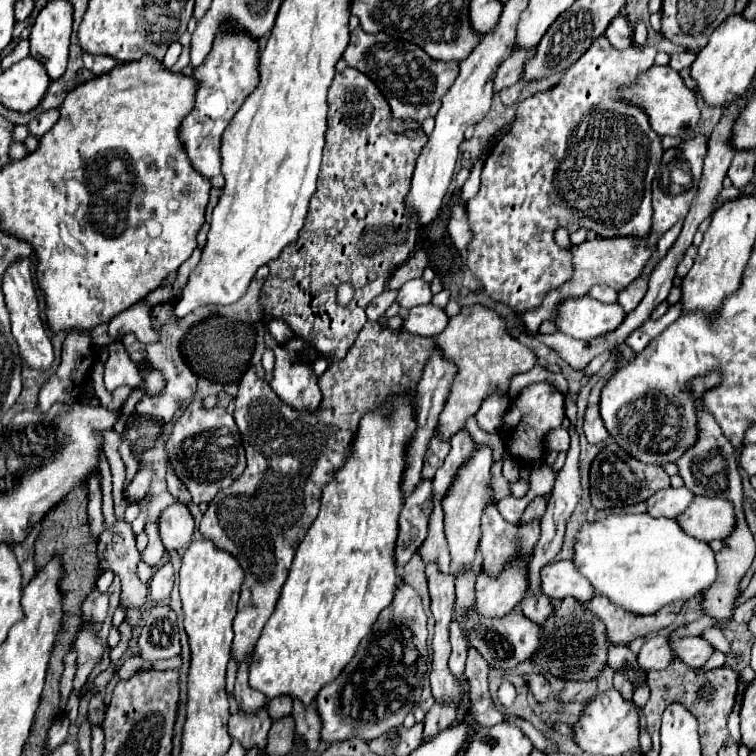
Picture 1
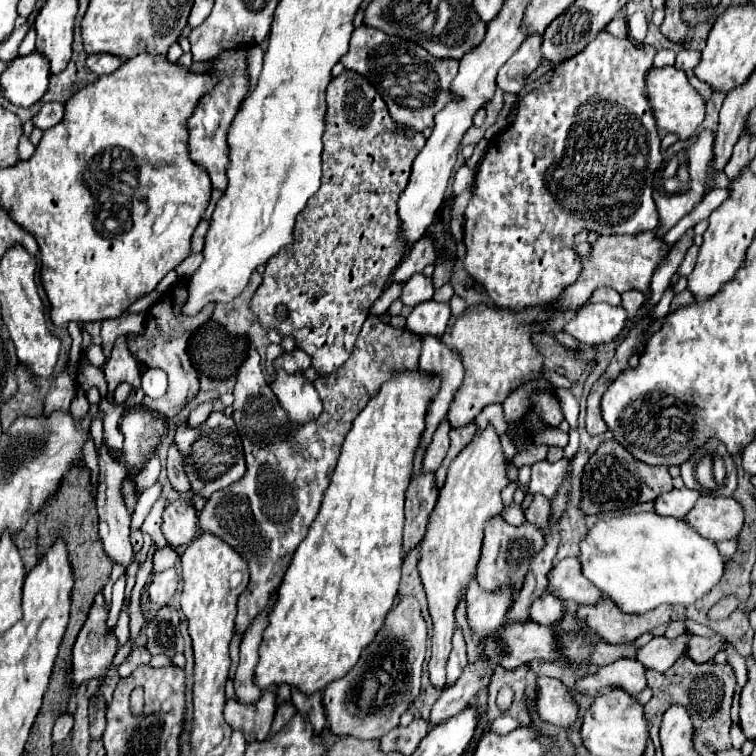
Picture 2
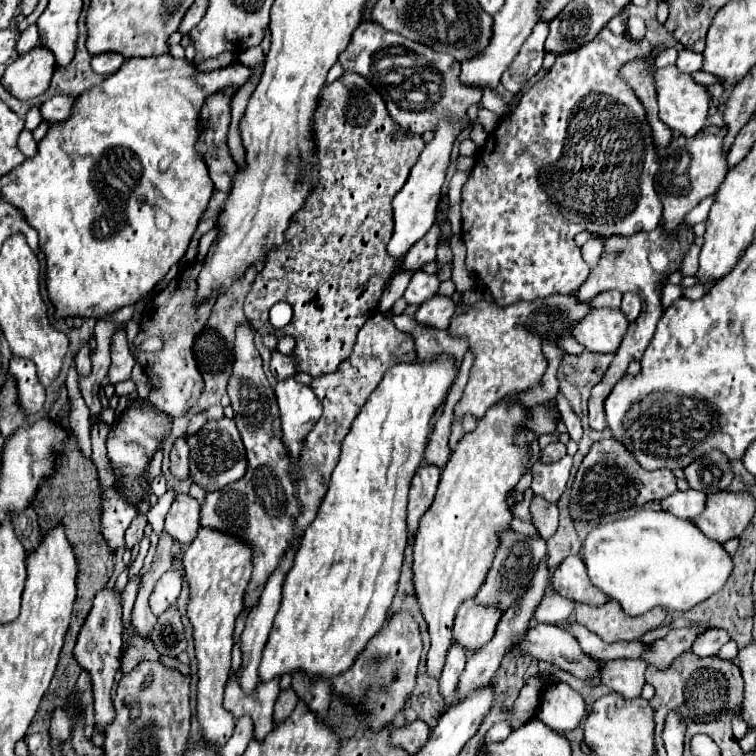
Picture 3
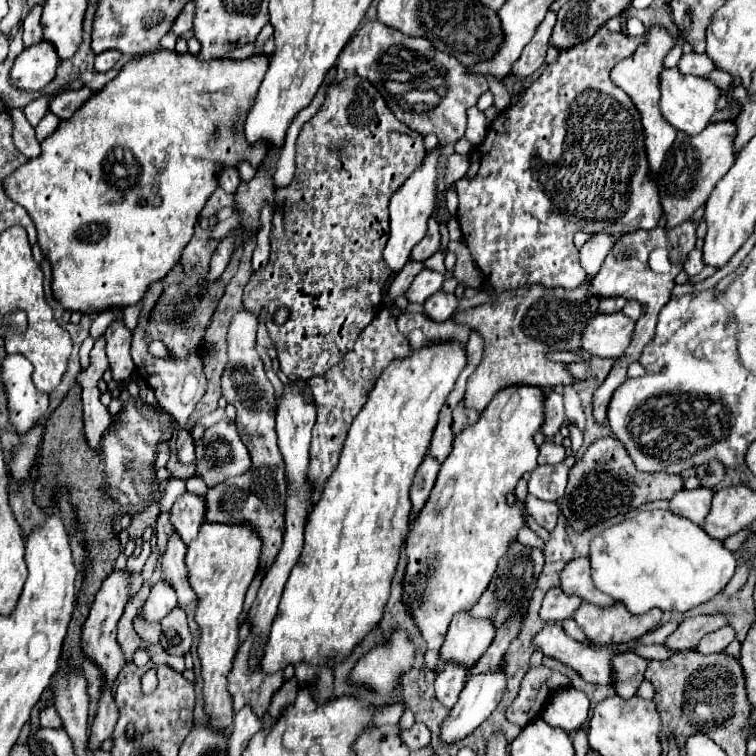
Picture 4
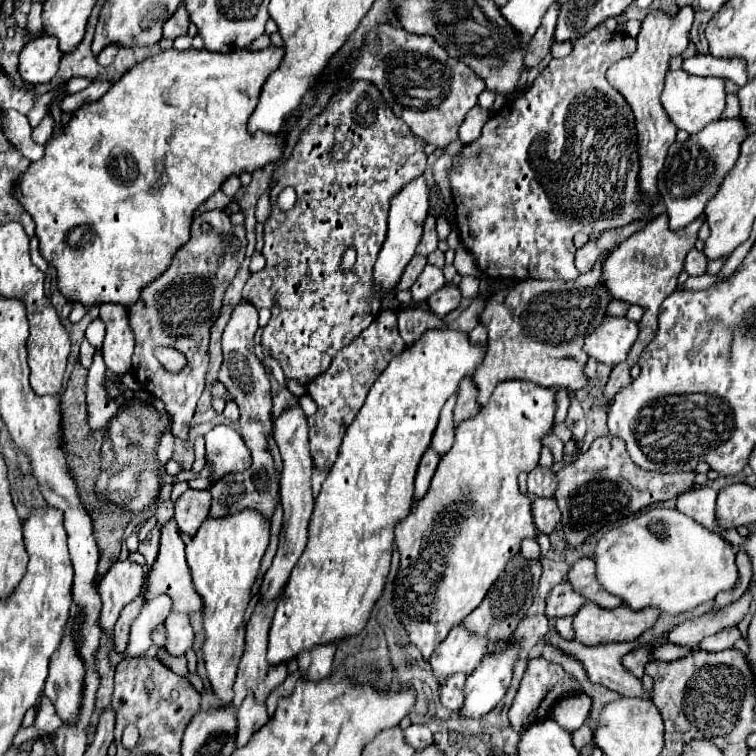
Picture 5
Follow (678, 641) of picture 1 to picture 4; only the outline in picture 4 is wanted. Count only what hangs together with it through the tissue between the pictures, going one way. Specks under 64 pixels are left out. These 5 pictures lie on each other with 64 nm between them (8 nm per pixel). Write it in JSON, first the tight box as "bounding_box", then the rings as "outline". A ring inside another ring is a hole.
{"bounding_box":[696,626,736,654],"outline":[[[724,626],[724,628],[716,630],[716,632],[706,634],[706,636],[698,642],[696,652],[700,652],[700,654],[714,654],[714,652],[722,652],[722,650],[724,650],[724,648],[726,648],[734,638],[736,638],[734,630],[732,630],[730,626]]]}

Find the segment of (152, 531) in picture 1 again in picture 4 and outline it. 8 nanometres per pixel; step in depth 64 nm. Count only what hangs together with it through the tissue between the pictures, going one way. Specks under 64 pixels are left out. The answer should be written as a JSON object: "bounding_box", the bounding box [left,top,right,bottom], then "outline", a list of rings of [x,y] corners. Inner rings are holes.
{"bounding_box":[160,480,186,514],"outline":[[[168,480],[168,484],[166,484],[166,492],[164,492],[162,500],[160,500],[160,514],[168,512],[168,510],[172,508],[174,500],[176,500],[180,494],[184,494],[184,492],[186,492],[184,482],[180,482],[180,480]]]}

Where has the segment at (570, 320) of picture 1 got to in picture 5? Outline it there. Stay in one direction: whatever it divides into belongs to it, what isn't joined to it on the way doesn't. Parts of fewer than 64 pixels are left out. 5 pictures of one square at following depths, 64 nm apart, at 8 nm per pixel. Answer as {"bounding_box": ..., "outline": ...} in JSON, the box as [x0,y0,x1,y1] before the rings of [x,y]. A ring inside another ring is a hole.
{"bounding_box":[584,316,638,364],"outline":[[[606,316],[584,340],[584,352],[598,362],[618,364],[638,338],[638,324],[624,316]]]}

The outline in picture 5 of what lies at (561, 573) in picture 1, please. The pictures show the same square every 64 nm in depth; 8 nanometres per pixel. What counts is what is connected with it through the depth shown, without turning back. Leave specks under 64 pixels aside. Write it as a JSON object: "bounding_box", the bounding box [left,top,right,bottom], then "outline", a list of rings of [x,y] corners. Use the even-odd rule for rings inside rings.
{"bounding_box":[566,558,622,608],"outline":[[[592,558],[576,560],[574,566],[568,570],[566,582],[572,586],[572,590],[576,590],[586,600],[590,600],[590,602],[594,602],[594,604],[598,604],[602,608],[622,606],[620,598],[608,594],[606,590],[600,590],[598,582],[596,582],[596,566],[594,566]]]}

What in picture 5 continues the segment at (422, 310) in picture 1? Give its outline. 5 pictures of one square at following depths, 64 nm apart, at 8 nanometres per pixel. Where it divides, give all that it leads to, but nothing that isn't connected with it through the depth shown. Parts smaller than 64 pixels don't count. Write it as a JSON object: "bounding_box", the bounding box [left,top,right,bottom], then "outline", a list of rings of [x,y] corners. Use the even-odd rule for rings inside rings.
{"bounding_box":[426,284,460,318],"outline":[[[446,284],[436,294],[432,294],[426,302],[428,302],[432,314],[436,314],[438,318],[442,318],[442,316],[446,316],[448,312],[452,312],[460,304],[460,290],[456,286]]]}

